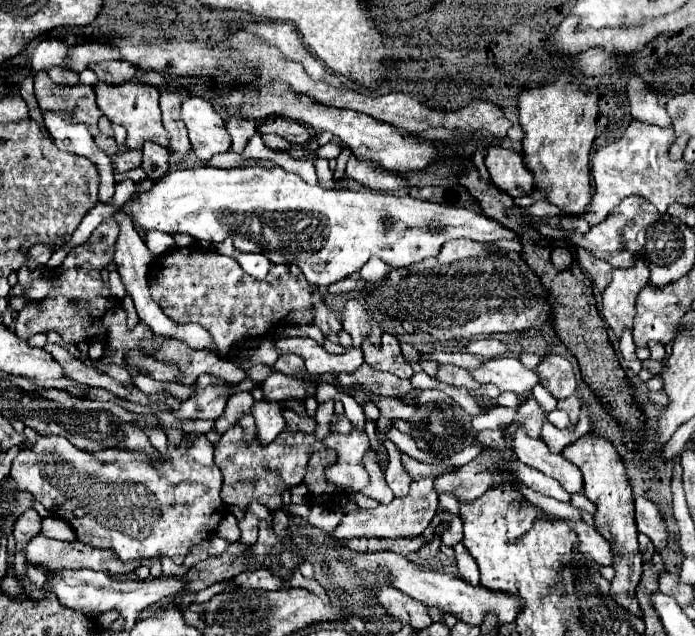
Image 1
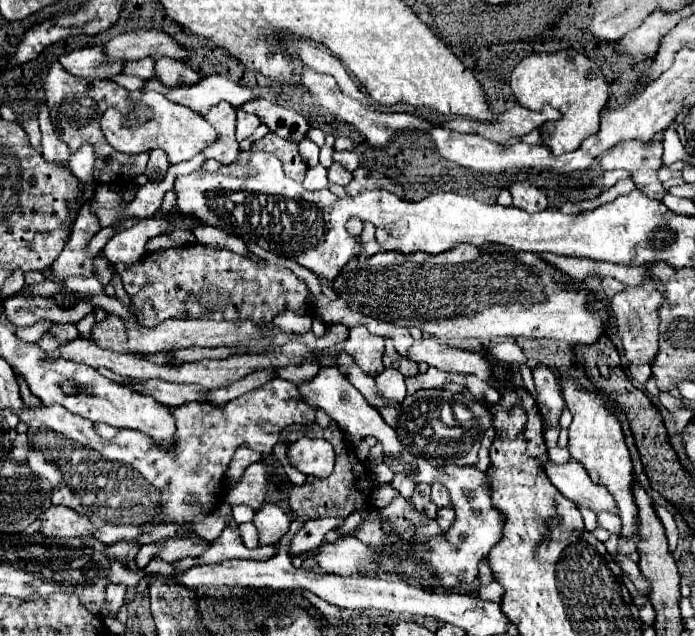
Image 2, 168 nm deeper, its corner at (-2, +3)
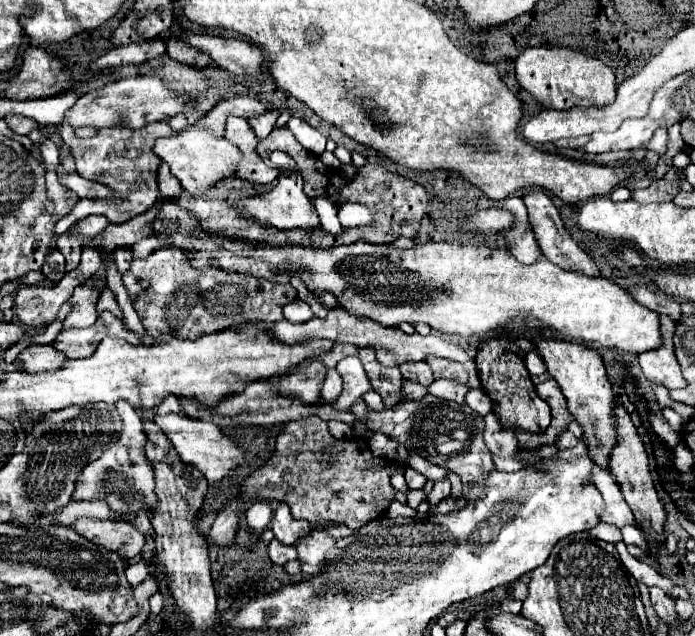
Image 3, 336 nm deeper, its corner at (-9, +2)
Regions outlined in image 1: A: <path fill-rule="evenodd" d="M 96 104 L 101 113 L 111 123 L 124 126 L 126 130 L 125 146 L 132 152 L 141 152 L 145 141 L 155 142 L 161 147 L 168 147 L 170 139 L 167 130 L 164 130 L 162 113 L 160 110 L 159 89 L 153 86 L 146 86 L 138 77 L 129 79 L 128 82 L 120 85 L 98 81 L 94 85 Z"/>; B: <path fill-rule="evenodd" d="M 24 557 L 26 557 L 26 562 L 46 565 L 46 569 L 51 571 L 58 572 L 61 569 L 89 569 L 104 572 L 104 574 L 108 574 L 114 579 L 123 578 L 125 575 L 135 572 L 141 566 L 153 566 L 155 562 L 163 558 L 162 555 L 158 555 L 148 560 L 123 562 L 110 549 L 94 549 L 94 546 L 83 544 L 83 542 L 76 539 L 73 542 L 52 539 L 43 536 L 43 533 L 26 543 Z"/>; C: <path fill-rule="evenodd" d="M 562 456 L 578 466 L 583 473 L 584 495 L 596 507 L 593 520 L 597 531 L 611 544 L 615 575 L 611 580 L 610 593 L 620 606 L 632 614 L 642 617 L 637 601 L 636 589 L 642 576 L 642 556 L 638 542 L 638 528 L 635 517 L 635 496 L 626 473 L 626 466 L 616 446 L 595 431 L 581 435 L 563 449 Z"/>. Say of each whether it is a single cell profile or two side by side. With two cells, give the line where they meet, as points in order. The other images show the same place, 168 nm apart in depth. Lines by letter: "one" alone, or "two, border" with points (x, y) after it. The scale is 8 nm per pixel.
A: one
B: one
C: one

